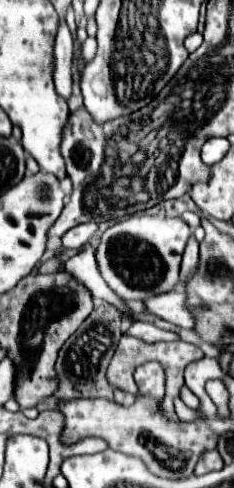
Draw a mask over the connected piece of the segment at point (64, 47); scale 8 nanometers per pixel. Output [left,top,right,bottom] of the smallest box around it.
[54,19,72,101]

